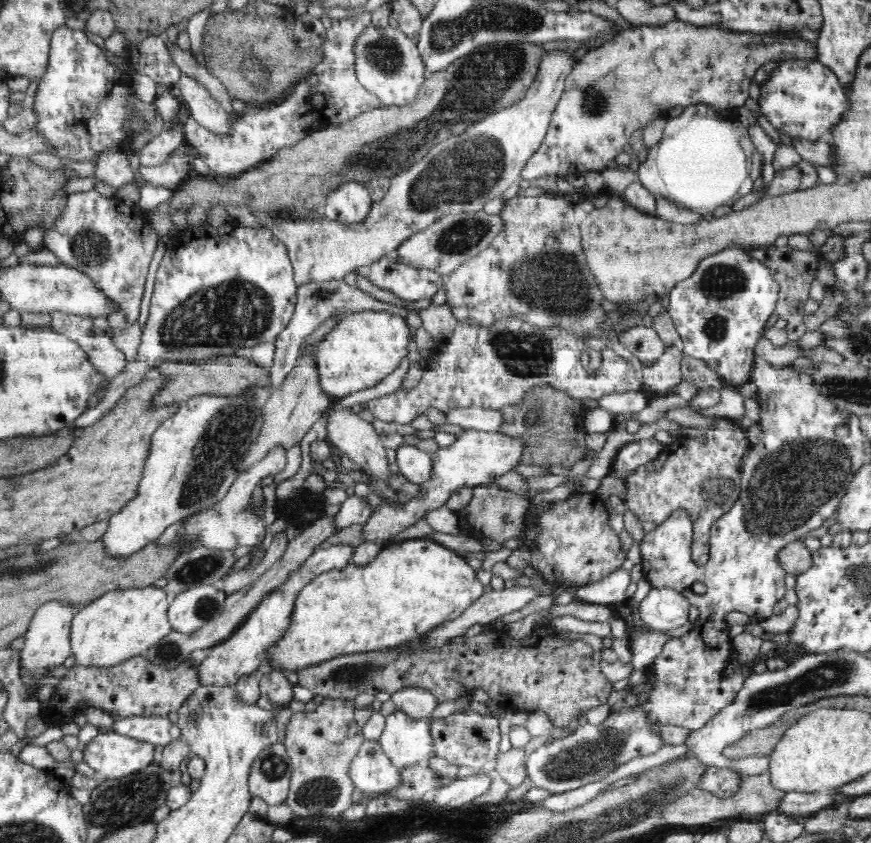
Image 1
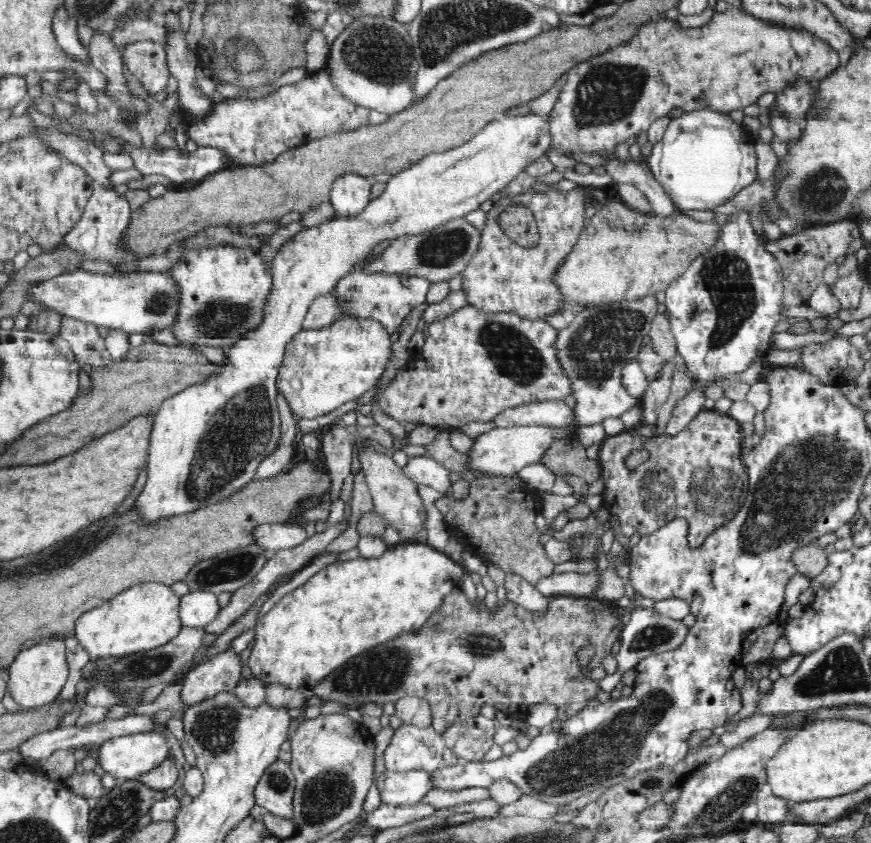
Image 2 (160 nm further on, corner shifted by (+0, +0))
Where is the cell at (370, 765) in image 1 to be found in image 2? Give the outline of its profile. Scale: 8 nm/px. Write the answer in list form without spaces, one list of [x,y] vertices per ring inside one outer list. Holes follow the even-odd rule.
[[[387,769],[374,776],[373,782],[380,792],[381,803],[396,807],[418,804],[427,793],[436,790],[430,784],[430,772],[418,770],[394,772]]]

